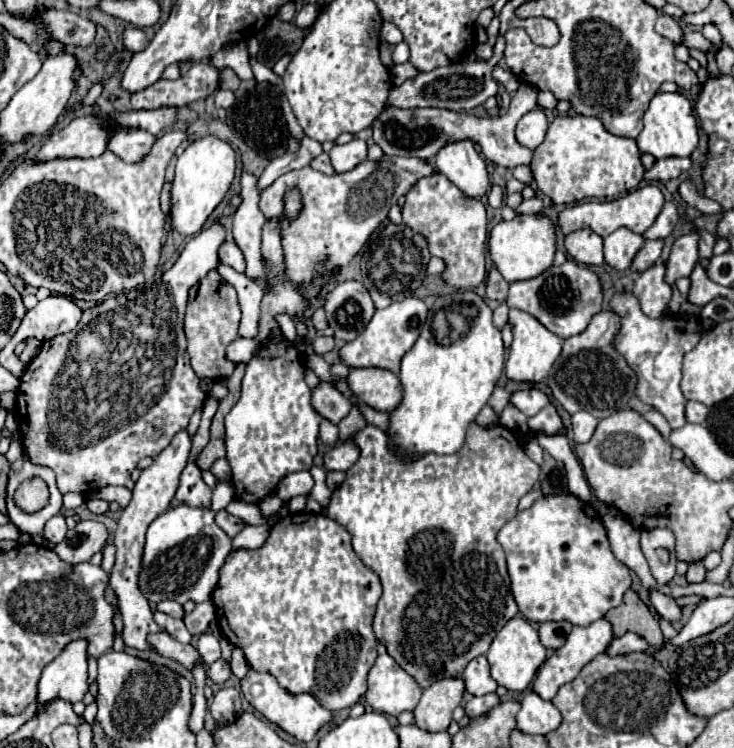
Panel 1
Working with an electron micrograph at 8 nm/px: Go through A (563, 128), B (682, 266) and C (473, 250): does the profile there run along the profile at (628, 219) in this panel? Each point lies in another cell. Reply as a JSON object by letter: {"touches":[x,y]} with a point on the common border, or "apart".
{"A":{"touches":[601,199]},"B":"apart","C":"apart"}

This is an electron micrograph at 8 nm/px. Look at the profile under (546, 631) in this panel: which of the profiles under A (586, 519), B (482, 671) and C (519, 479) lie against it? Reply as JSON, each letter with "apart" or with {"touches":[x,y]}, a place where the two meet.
{"A":{"touches":[557,621]},"B":"apart","C":"apart"}

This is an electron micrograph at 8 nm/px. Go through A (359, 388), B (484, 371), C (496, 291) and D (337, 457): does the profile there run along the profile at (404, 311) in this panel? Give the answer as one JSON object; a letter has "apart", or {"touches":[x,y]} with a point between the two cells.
{"A":{"touches":[375,367]},"B":{"touches":[408,350]},"C":"apart","D":"apart"}

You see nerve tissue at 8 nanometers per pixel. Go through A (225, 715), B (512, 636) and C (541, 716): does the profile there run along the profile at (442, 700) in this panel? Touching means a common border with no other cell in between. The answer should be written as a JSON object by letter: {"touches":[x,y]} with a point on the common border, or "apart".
{"A":"apart","B":"apart","C":"apart"}

